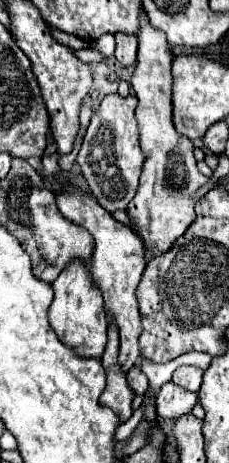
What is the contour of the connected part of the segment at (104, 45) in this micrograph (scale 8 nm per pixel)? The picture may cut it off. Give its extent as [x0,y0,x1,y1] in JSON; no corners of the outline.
[91,35,115,59]

